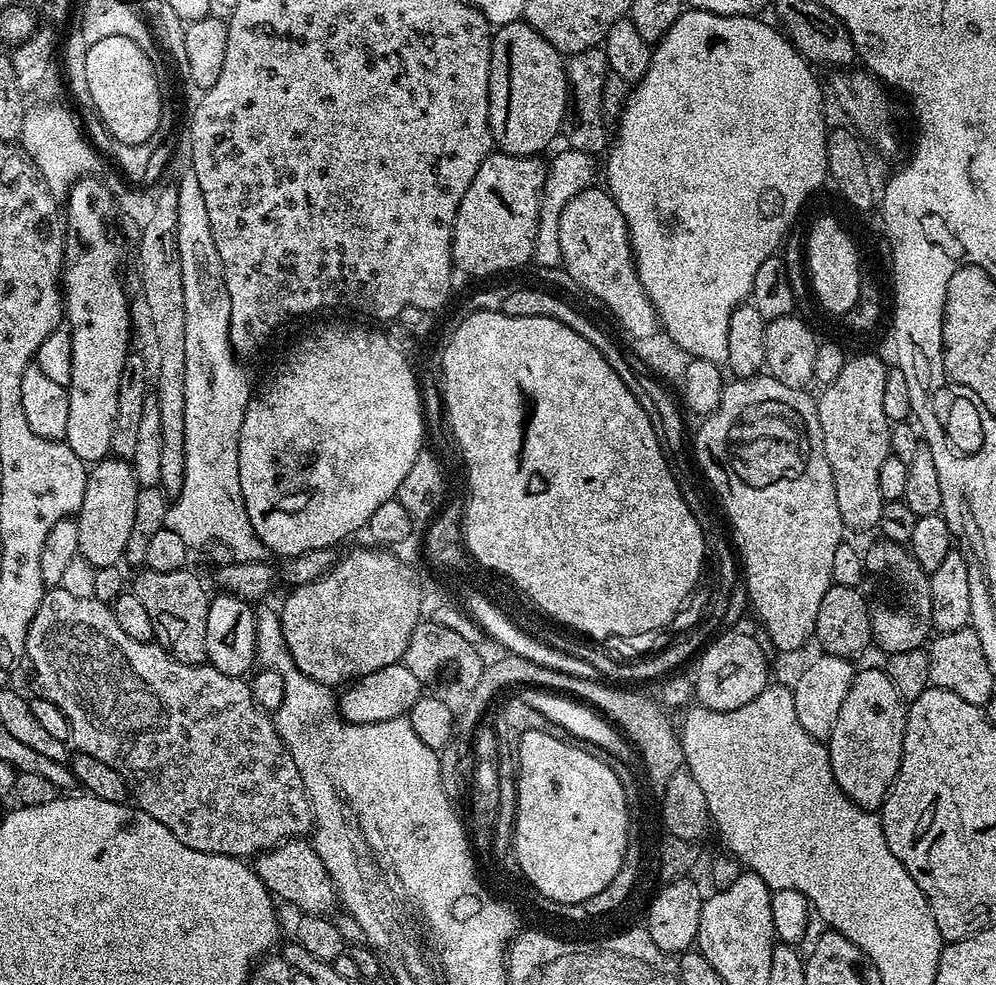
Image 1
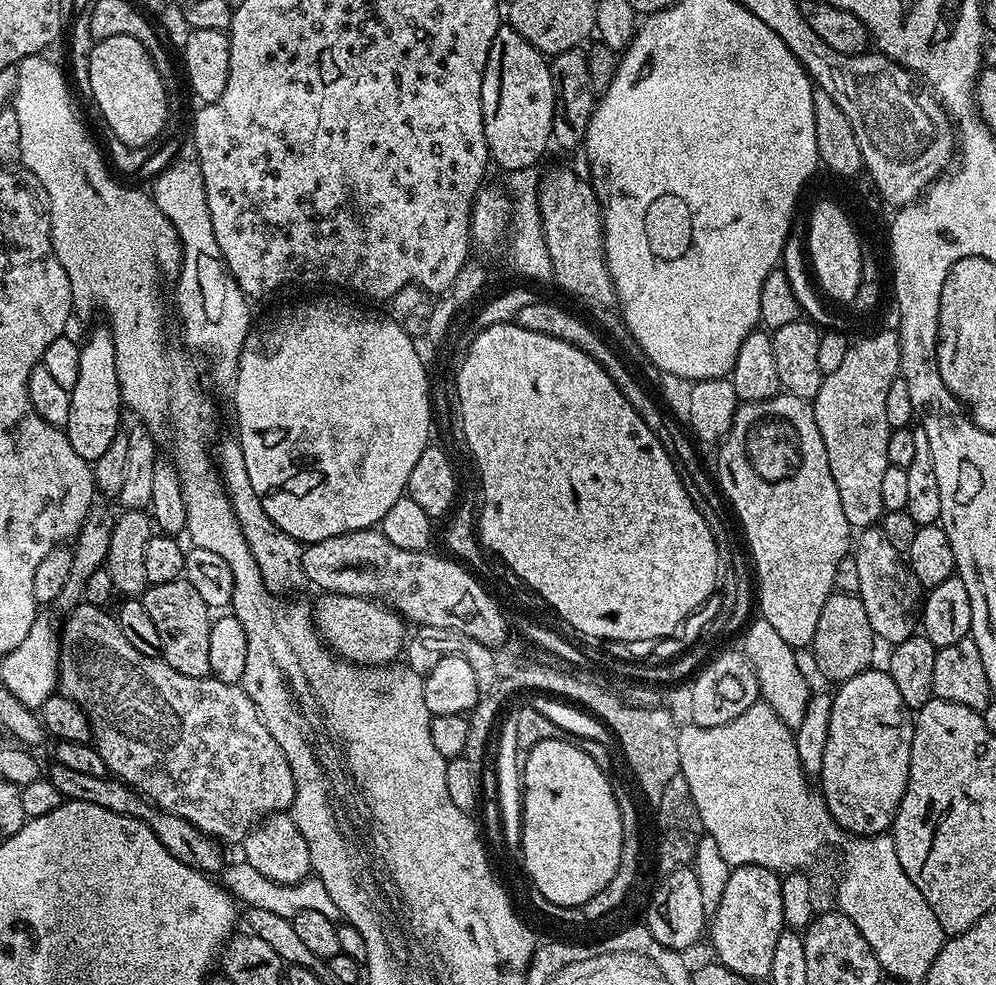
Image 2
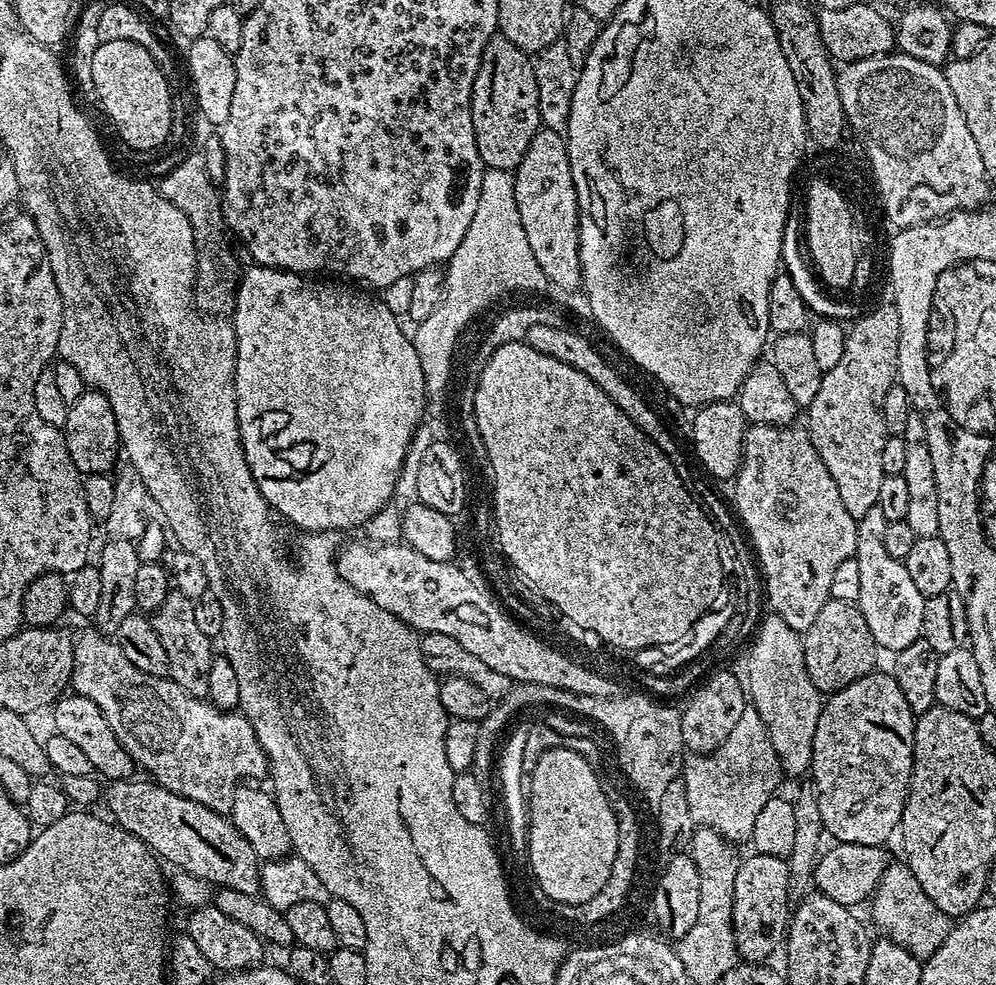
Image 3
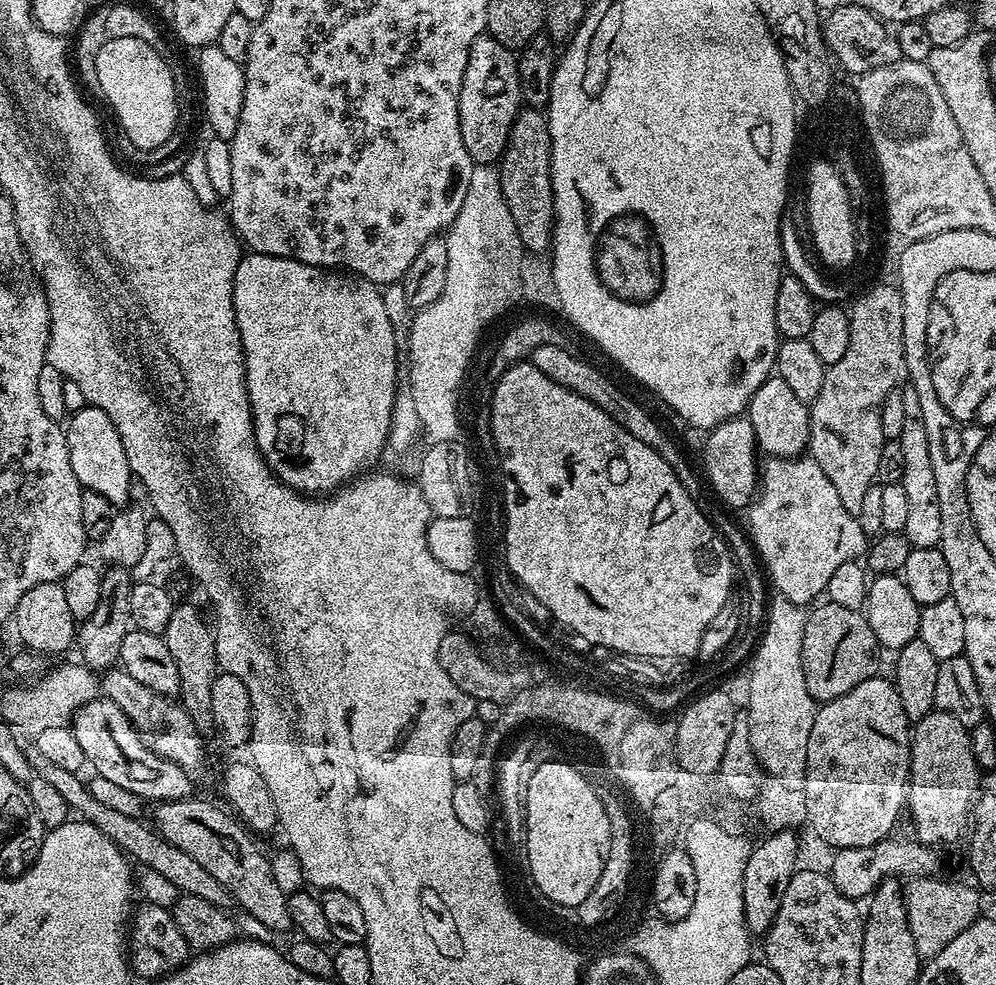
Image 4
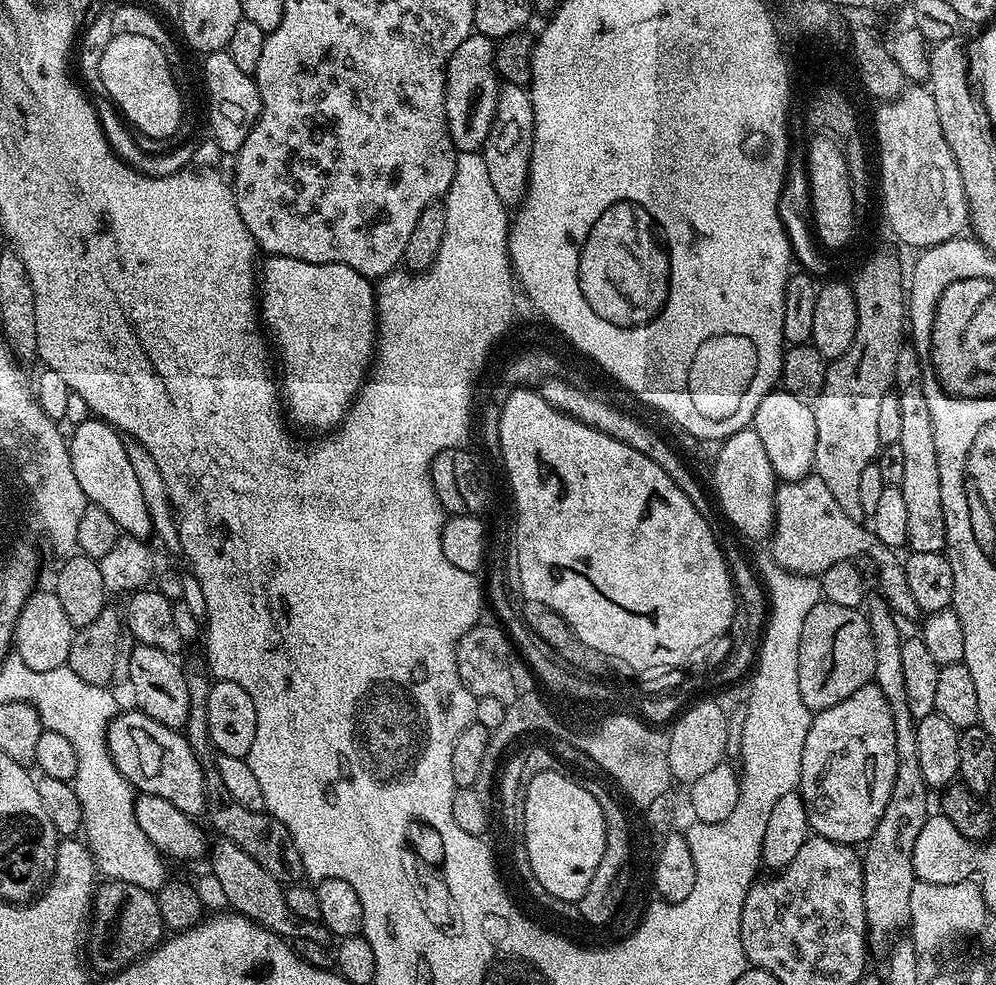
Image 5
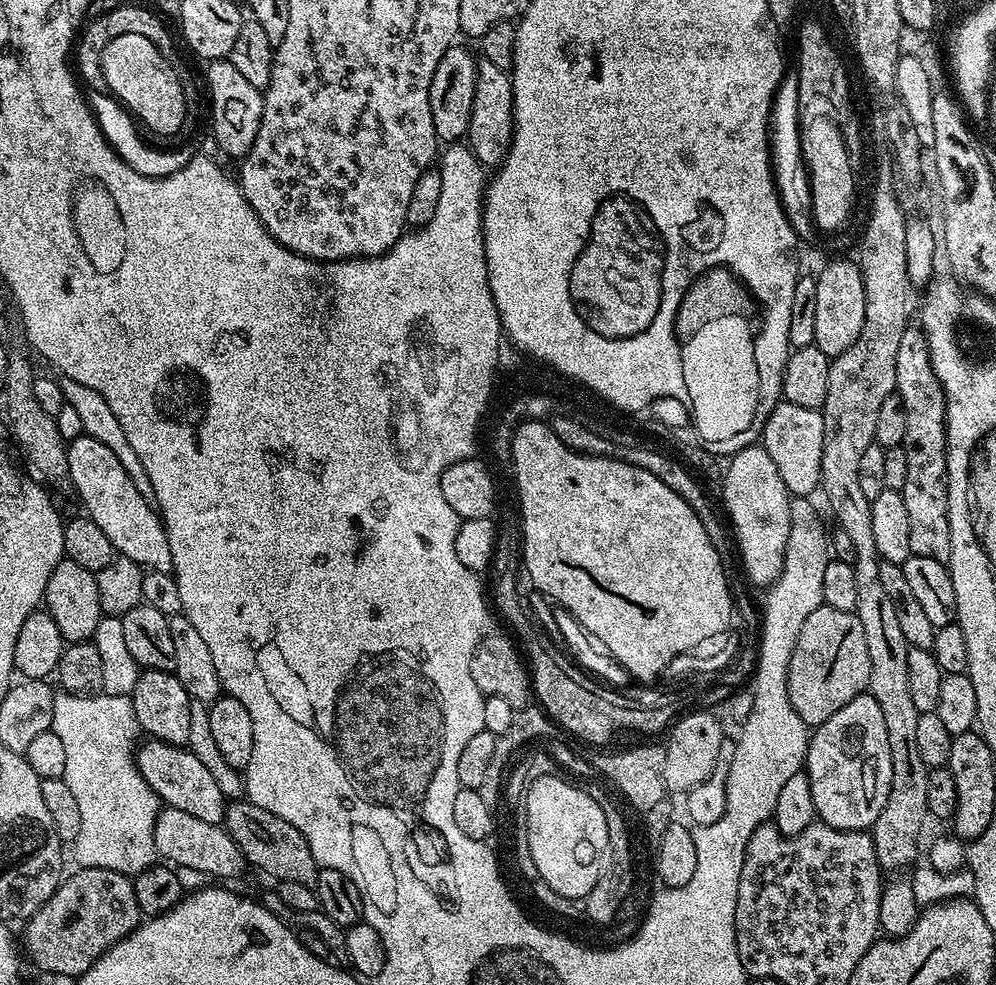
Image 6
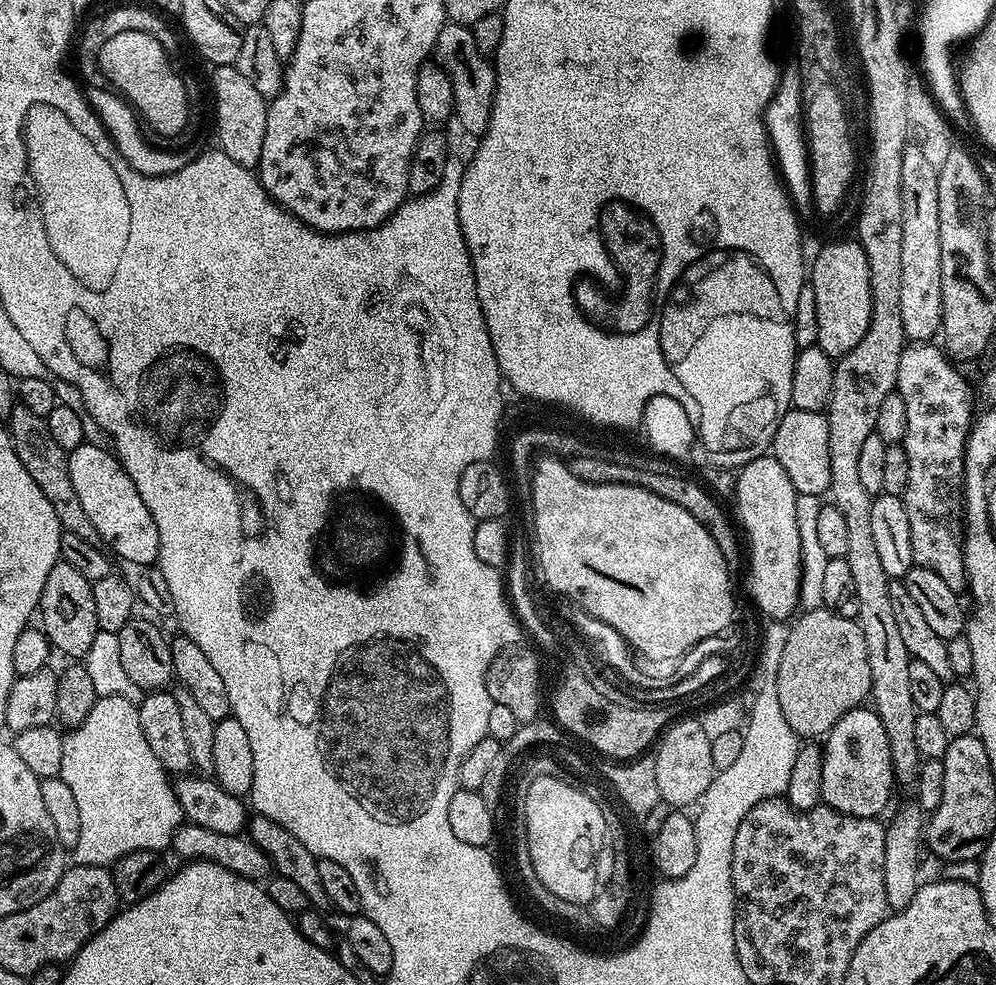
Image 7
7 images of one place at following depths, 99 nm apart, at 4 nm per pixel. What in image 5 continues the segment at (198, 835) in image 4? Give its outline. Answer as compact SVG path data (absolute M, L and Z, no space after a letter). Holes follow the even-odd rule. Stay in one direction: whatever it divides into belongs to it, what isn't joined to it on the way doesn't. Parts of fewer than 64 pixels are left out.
M223 838L217 839L210 848L210 861L212 860L212 872L216 875L216 880L220 883L220 892L228 899L228 908L233 912L240 913L241 916L250 918L258 926L266 930L276 932L289 942L295 942L302 938L311 938L313 942L328 944L330 933L319 920L307 920L298 918L290 906L286 906L284 901L284 888L279 880L275 880L246 850L239 846L234 846L234 842Z

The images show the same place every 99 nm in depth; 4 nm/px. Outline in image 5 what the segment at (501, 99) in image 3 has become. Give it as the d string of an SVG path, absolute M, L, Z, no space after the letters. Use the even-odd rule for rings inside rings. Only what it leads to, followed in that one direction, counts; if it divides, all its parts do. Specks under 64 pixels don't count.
M473 34L450 54L444 71L446 126L457 153L480 152L496 117L501 81L496 74L496 44L489 36Z

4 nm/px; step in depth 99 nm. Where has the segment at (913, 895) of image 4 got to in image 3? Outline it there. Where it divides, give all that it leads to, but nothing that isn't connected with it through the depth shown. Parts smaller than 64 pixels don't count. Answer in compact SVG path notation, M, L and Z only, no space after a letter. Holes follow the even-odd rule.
M889 863L888 869L882 874L875 892L870 897L872 920L880 927L881 937L892 940L923 962L931 958L934 950L942 946L942 942L946 942L953 921L946 914L942 914L942 910L938 910L938 906L934 906L930 898L926 898L926 890L918 886L918 878L914 878L907 863L899 863Z

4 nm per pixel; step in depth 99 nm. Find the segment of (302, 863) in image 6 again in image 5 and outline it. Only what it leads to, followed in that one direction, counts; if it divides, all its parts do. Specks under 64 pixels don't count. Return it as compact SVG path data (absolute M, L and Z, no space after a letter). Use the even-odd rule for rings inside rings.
M189 671L187 673L190 710L182 731L188 740L188 745L196 751L196 755L200 757L200 763L204 765L206 802L208 803L206 820L209 820L220 831L219 835L223 839L234 842L234 846L246 850L246 854L250 854L250 858L254 858L254 862L258 862L258 866L262 866L262 870L266 870L275 880L279 880L281 885L287 886L303 881L305 874L302 854L298 854L298 846L294 846L294 838L290 838L290 830L286 830L286 826L282 826L282 822L271 816L266 810L262 812L246 810L246 806L226 799L228 791L226 786L222 786L222 778L219 777L216 769L214 749L206 718L210 680L207 675L205 676L200 672Z

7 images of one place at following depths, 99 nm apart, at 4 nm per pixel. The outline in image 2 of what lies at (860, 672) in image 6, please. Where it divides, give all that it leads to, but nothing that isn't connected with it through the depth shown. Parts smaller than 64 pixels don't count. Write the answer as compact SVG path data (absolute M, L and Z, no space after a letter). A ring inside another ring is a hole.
M833 591L822 606L822 615L818 617L818 630L810 645L810 653L816 659L816 668L828 680L843 682L854 678L859 672L866 672L873 667L872 651L878 645L871 630L865 607L860 597L850 592Z

